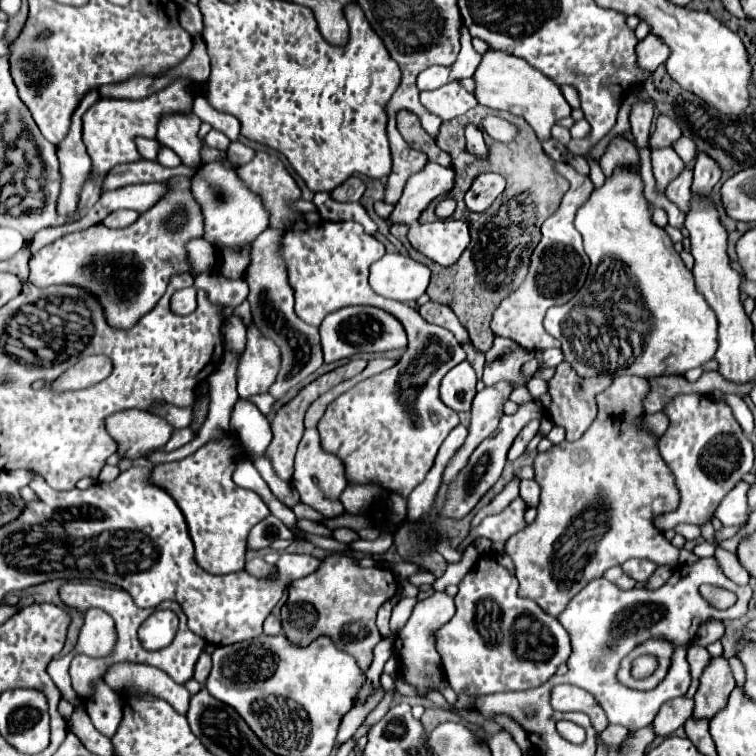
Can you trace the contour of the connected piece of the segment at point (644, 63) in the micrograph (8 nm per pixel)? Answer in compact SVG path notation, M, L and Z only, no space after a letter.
M647 34L639 44L637 44L637 58L639 66L645 70L655 70L661 62L669 58L669 46L655 34Z

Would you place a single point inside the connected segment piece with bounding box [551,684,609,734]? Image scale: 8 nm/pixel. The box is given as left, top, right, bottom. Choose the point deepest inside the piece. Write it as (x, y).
(565, 697)

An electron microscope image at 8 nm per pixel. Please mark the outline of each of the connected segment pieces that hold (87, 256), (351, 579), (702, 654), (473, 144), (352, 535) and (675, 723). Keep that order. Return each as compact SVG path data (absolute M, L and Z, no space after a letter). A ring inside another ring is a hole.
M173 176L167 180L167 192L163 194L163 198L155 206L139 214L137 222L133 222L131 226L111 230L103 224L95 224L87 230L67 234L41 248L29 260L29 282L37 288L55 284L83 288L93 294L95 300L103 306L105 320L111 328L129 330L157 304L171 276L183 272L193 274L185 244L193 238L201 238L203 234L203 212L199 202L191 194L191 178ZM179 202L187 206L187 230L179 230L179 234L167 234L167 230L159 226L159 222L163 222L163 208L175 208L179 206Z
M327 556L317 572L287 586L289 598L281 610L283 632L291 642L301 646L327 634L337 646L349 650L349 654L357 658L361 670L367 672L373 660L373 646L381 640L375 626L375 614L385 600L395 596L399 588L397 584L395 576L390 576L385 568L361 568L351 556Z
M693 644L691 650L687 652L687 660L689 660L689 666L691 666L691 676L699 678L703 674L703 670L707 668L707 664L711 662L711 654L703 646Z
M467 124L467 126L465 126L465 136L467 136L467 148L469 148L471 154L475 154L477 158L487 156L487 146L485 146L483 132L481 132L479 126Z
M337 528L337 530L331 532L331 536L333 536L335 540L339 540L339 542L345 542L345 544L349 544L349 542L353 542L353 540L359 538L357 532L351 530L351 528Z
M673 698L671 702L665 702L659 710L659 714L653 720L655 734L657 736L669 736L679 726L683 726L693 714L693 700L691 698Z

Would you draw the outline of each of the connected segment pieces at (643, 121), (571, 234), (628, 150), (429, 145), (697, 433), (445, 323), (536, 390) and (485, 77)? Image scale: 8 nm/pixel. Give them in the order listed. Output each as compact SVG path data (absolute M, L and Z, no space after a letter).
M639 104L631 112L631 132L633 132L637 148L649 146L649 130L653 122L653 112L655 108L651 104Z
M557 162L555 168L561 176L565 176L571 182L571 188L565 192L559 210L543 222L543 228L541 228L543 238L531 256L529 274L527 274L523 286L515 294L511 294L511 298L505 298L501 302L501 306L495 310L493 320L491 320L491 330L497 336L511 338L517 344L521 344L523 348L533 350L533 352L559 346L559 340L555 340L553 336L549 336L545 332L543 316L551 306L569 302L583 286L583 282L587 278L587 270L589 270L589 258L583 252L583 238L575 230L573 218L575 218L575 210L581 206L581 202L585 202L587 194L591 194L593 182L587 176L579 174L567 162Z
M621 134L613 136L611 142L605 148L605 154L601 156L601 168L603 174L611 174L611 170L615 170L615 166L627 166L627 164L637 164L639 154L635 150L635 146Z
M401 110L397 114L397 128L411 148L425 152L429 156L429 160L433 160L441 166L451 166L451 156L447 152L443 152L441 148L437 148L435 140L423 130L419 118L413 112Z
M677 396L663 412L669 416L671 426L661 436L659 450L677 478L681 504L677 510L655 518L655 526L663 532L673 530L677 524L703 526L715 518L715 510L723 496L735 488L747 472L751 472L755 462L753 444L743 434L731 408L711 402L707 396Z
M427 302L425 306L419 308L419 314L421 314L427 322L431 322L431 324L439 324L439 326L451 330L451 332L455 334L455 338L457 338L461 344L465 344L465 342L469 340L467 330L463 330L463 326L457 322L455 312L453 312L451 308L439 306L437 302Z
M533 376L533 378L529 380L529 384L527 384L527 390L529 390L529 394L533 396L533 400L537 400L541 394L547 392L547 384L545 384L545 380L541 380L539 376Z
M487 50L475 72L475 84L477 84L475 98L479 104L493 110L507 110L511 114L523 116L539 138L547 138L551 126L557 120L571 116L571 106L563 98L559 86L551 82L543 72L531 68L523 58Z

